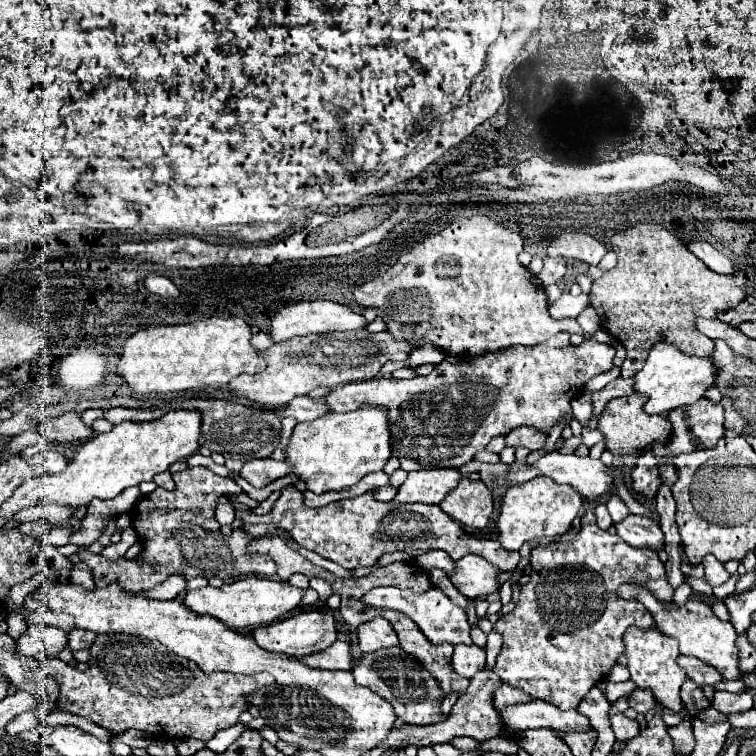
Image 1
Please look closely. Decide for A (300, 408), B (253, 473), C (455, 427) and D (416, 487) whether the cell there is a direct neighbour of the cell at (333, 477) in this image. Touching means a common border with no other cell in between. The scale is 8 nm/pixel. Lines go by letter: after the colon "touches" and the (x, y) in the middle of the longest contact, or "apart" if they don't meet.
A: touches (314, 419)
B: touches (290, 465)
C: touches (373, 406)
D: apart

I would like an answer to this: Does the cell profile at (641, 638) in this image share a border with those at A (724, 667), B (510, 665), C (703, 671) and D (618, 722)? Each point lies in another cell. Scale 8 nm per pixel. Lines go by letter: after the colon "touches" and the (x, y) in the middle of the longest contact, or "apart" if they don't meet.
A: touches (671, 637)
B: touches (627, 628)
C: touches (681, 667)
D: apart

